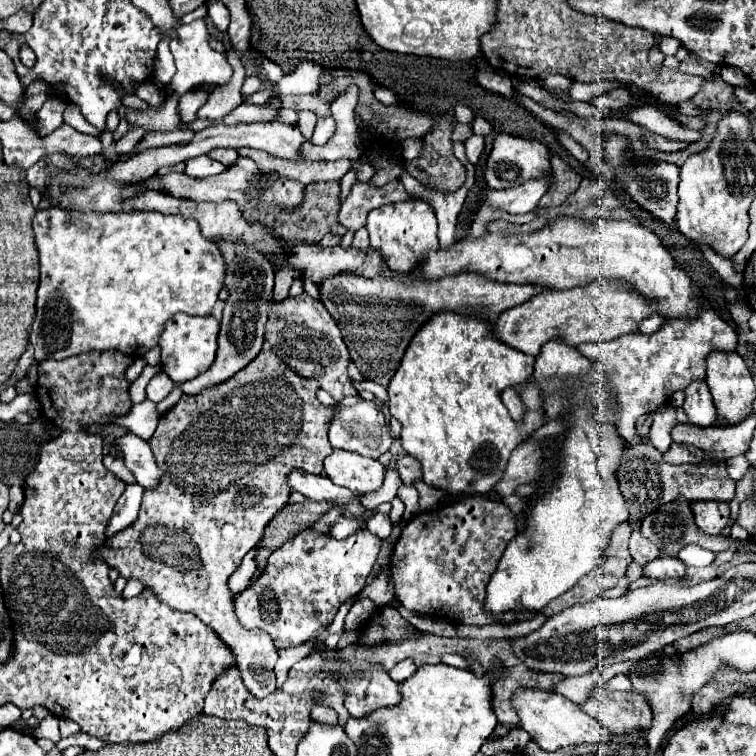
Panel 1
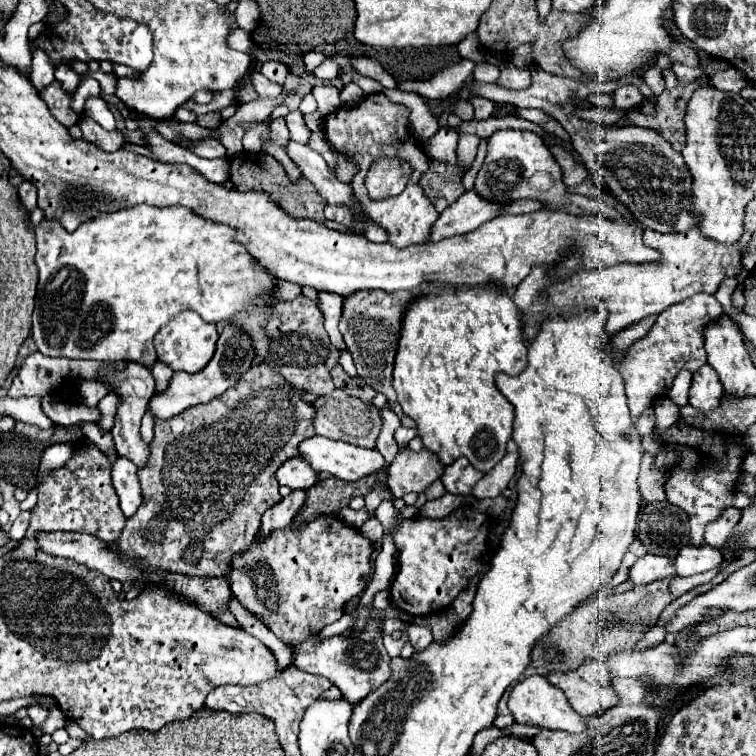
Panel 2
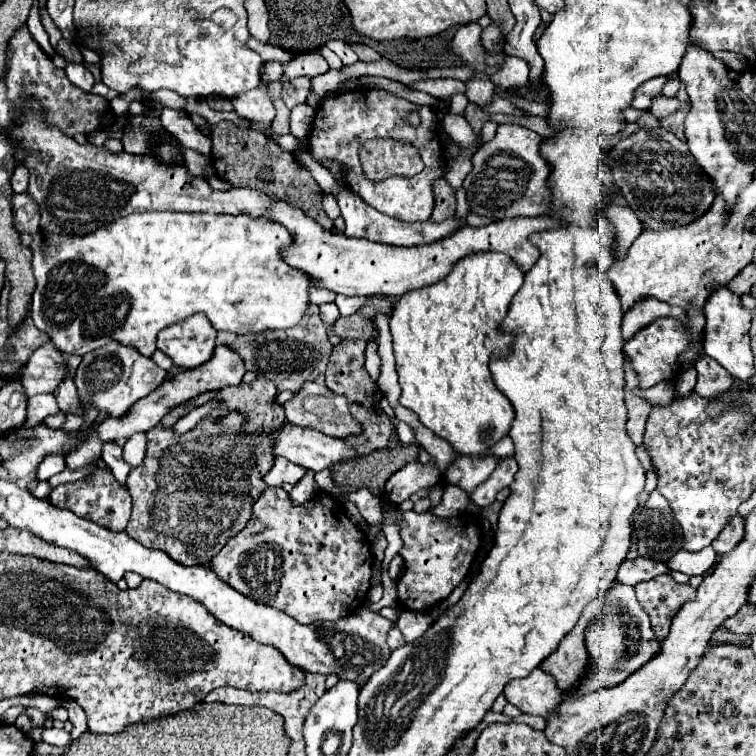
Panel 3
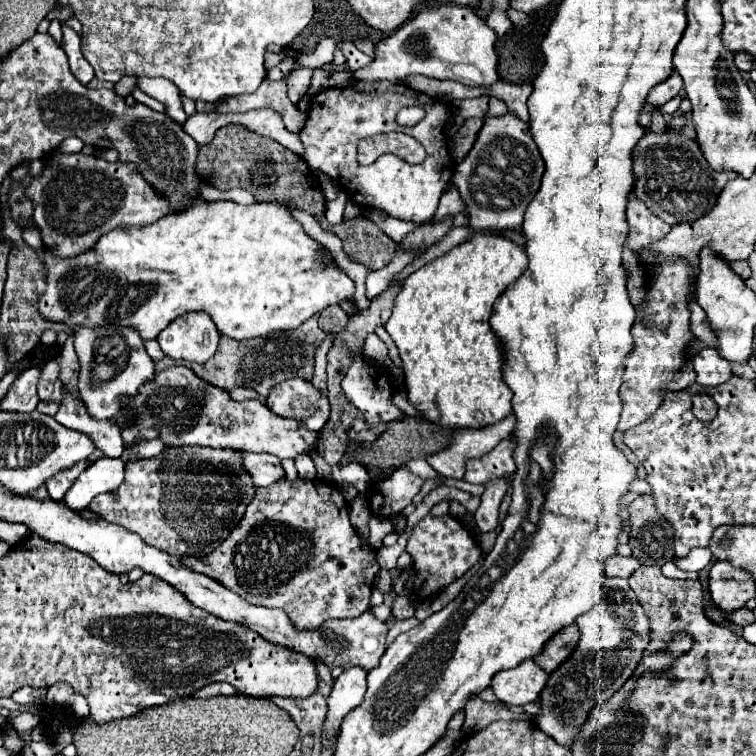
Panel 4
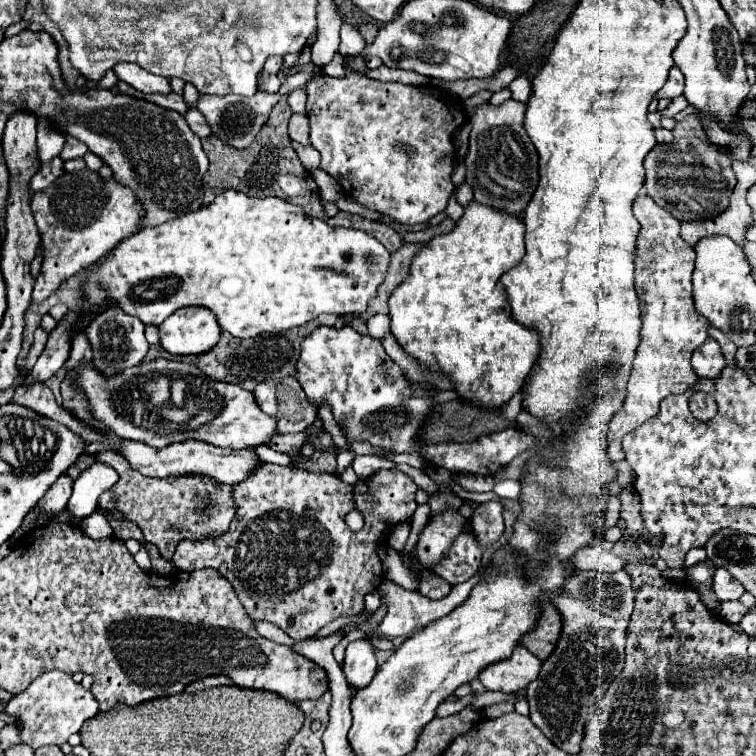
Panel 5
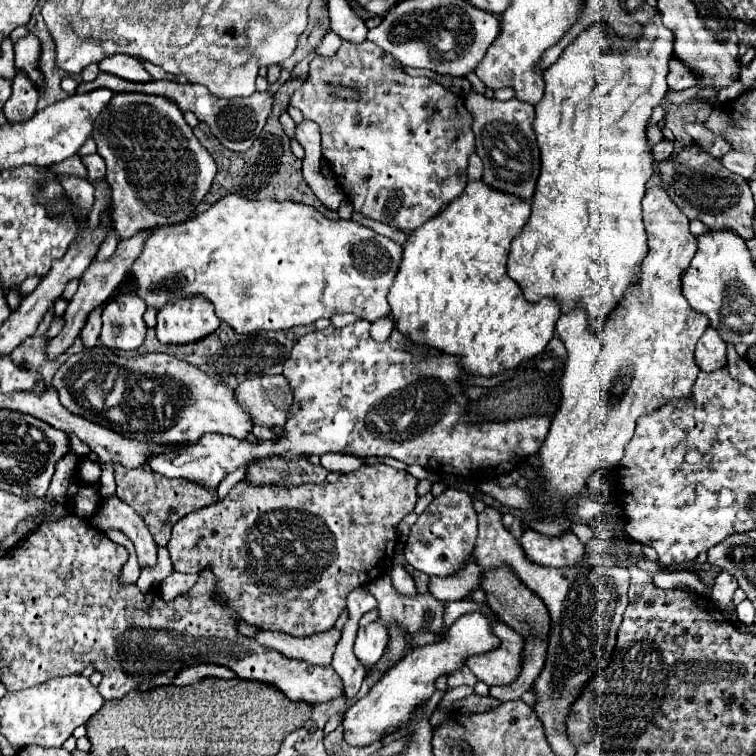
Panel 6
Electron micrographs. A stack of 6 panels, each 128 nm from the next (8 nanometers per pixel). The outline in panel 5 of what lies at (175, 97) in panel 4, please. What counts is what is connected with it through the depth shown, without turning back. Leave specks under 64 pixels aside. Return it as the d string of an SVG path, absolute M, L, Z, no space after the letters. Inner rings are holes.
M128 62L116 64L114 72L116 72L116 76L118 76L122 82L128 82L128 84L130 84L132 88L136 88L138 92L150 92L150 94L156 94L156 92L160 92L160 94L172 92L168 78L148 74L146 70L142 70L142 68L136 66L136 64L128 64Z

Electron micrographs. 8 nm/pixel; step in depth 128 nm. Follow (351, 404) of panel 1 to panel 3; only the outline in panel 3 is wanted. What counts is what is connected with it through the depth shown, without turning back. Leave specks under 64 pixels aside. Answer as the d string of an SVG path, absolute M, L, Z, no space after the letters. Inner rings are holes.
M306 382L302 386L302 390L298 390L294 394L294 398L284 404L284 410L286 410L286 418L290 424L298 424L300 428L312 428L312 430L324 432L334 438L348 438L354 434L360 436L360 432L364 432L362 424L356 422L354 416L350 414L350 408L348 408L348 402L344 400L344 396L334 394L330 388L314 384L314 382Z

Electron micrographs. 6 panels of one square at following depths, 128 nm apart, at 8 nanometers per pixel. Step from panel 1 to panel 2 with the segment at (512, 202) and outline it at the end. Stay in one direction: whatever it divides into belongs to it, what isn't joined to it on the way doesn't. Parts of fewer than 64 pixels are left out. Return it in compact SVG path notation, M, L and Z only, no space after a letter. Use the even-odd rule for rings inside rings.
M476 188L464 192L454 204L450 204L436 220L430 240L442 240L456 234L468 234L480 224L496 218L506 204L496 204L478 196Z

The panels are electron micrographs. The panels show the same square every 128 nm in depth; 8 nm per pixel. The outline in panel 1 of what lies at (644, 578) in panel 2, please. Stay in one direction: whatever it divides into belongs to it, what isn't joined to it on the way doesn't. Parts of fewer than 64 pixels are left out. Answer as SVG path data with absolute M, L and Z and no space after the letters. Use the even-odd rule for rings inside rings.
M656 558L644 566L644 576L654 580L670 580L670 578L688 578L688 566L678 558Z

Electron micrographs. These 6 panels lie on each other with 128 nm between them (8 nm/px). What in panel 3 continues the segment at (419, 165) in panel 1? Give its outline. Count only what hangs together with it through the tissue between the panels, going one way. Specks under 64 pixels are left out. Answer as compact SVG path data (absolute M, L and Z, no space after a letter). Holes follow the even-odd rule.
M444 178L434 182L434 214L432 214L434 222L444 222L448 216L456 212L454 192L456 190Z

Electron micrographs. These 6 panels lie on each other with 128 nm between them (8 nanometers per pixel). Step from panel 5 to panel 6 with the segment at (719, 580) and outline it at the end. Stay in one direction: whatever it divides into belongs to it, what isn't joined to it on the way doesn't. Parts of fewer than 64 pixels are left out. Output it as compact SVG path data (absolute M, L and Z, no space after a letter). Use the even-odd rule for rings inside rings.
M720 572L718 578L716 578L716 584L712 588L711 600L718 606L728 605L733 601L736 588L738 588L736 578L732 574Z

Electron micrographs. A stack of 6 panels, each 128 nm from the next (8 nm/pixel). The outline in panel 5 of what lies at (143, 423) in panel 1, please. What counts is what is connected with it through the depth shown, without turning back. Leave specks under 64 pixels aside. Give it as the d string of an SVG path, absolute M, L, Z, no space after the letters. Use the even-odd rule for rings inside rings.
M94 462L74 480L74 490L68 500L68 510L78 518L90 516L98 508L98 496L110 490L116 482L118 482L118 472L112 466L104 462Z

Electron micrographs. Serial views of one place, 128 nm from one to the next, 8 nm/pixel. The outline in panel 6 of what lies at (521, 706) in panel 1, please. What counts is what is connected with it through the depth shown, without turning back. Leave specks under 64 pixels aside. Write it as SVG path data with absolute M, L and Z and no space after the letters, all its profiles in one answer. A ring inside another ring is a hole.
M496 618L492 620L492 628L502 640L500 648L490 650L482 656L468 658L466 666L476 674L480 682L488 686L512 684L516 682L516 676L520 676L520 652L524 648L524 640L520 634Z

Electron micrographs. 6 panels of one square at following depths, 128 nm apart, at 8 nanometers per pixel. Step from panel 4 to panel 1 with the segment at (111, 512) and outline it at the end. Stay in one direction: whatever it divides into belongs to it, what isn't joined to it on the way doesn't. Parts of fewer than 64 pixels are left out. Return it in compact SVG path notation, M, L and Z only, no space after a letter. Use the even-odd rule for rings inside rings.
M268 350L268 352L260 352L260 356L256 356L256 360L252 360L252 364L248 364L248 368L242 368L240 372L236 372L236 376L232 376L232 380L226 380L224 384L218 384L216 388L206 388L204 392L200 392L200 396L182 396L182 400L176 406L172 406L168 412L164 412L160 416L158 428L156 428L154 436L148 440L158 466L164 470L158 488L144 492L138 520L132 526L128 526L126 530L122 530L120 534L108 538L106 544L98 550L98 556L110 568L118 568L124 578L128 578L128 580L132 580L132 578L142 580L144 586L150 588L150 590L154 590L156 596L164 604L168 604L174 610L194 612L204 624L208 624L220 636L220 640L224 640L224 644L228 644L228 648L232 648L232 654L236 656L236 668L240 670L240 676L242 676L246 688L256 698L264 698L270 692L274 692L274 688L276 688L274 662L278 660L278 650L274 648L270 636L264 630L246 630L244 626L240 626L240 622L236 620L236 614L234 614L234 600L232 600L232 592L228 588L228 578L236 572L236 568L240 566L242 558L260 542L260 536L262 536L268 520L272 520L272 516L276 512L280 512L280 508L286 508L290 504L290 492L292 492L292 488L286 482L288 480L288 472L292 472L292 470L304 470L308 474L320 474L322 468L324 468L322 466L324 458L332 454L332 446L328 442L328 424L332 420L332 408L328 408L328 406L324 406L324 404L318 402L318 398L316 398L318 388L320 388L318 380L298 376L296 372L292 372L284 364L284 360L280 360L280 356L276 352Z

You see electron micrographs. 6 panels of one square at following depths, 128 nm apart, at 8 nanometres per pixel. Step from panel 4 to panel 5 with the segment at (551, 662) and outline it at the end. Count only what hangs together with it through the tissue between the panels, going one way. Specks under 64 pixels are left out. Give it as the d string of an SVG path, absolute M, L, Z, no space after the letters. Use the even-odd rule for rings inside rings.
M542 604L542 618L538 622L538 628L524 636L524 646L544 662L552 654L552 648L556 648L560 628L562 628L562 616L556 610L556 606Z

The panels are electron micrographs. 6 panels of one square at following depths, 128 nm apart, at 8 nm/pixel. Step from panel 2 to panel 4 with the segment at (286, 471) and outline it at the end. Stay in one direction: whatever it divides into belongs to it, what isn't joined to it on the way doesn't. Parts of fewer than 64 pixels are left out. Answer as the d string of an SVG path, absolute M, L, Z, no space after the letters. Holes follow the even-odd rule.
M242 452L244 468L252 476L256 486L268 486L274 484L274 480L280 480L286 476L282 468L282 460L272 454L254 454L254 452Z

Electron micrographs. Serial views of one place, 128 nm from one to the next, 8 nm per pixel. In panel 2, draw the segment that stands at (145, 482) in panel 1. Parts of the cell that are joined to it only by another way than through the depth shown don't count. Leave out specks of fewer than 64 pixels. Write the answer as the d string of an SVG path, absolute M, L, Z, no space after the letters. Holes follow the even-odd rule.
M128 362L128 368L122 370L122 372L114 372L112 364L106 364L106 368L102 370L102 374L100 374L98 380L114 384L114 392L118 392L122 396L122 404L120 404L118 414L116 414L116 424L112 428L116 452L118 452L118 456L128 458L138 468L142 468L148 462L150 448L140 438L140 420L142 420L142 416L144 416L144 412L148 408L148 400L154 396L154 378L152 378L152 372L146 370L142 364L134 364L134 362Z

